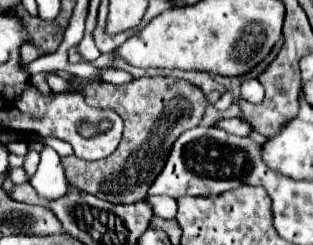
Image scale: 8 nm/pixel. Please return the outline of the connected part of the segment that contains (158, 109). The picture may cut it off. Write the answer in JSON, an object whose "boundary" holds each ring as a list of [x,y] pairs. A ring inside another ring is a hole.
{"boundary":[[[142,76],[122,86],[92,82],[82,88],[82,94],[90,106],[118,112],[124,120],[122,142],[104,160],[86,162],[76,156],[66,156],[60,162],[70,184],[112,204],[134,204],[144,200],[152,182],[160,174],[160,168],[164,166],[172,140],[176,140],[180,132],[198,126],[208,102],[214,102],[212,96],[204,96],[192,82],[178,80],[174,76]]]}

